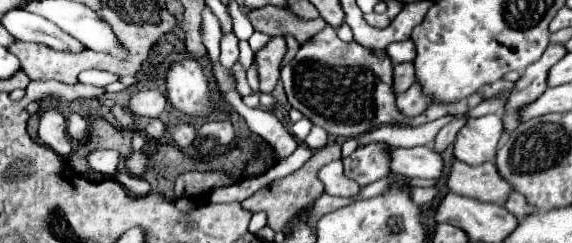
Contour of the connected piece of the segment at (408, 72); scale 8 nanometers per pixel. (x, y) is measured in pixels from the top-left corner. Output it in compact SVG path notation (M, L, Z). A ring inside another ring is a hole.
M412 62L396 64L394 66L394 94L406 92L406 88L410 88L412 84L414 84L414 64Z

